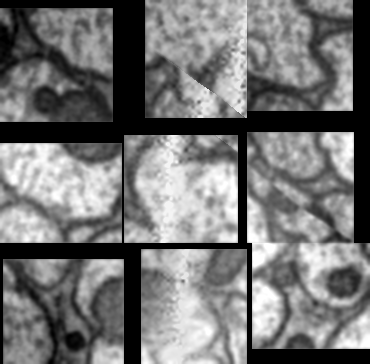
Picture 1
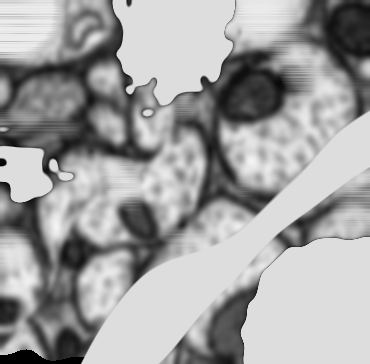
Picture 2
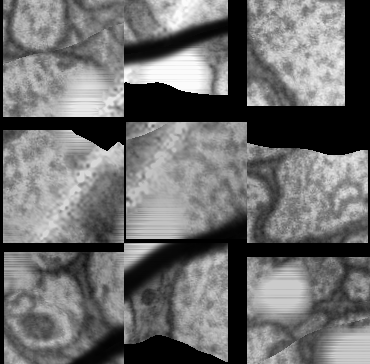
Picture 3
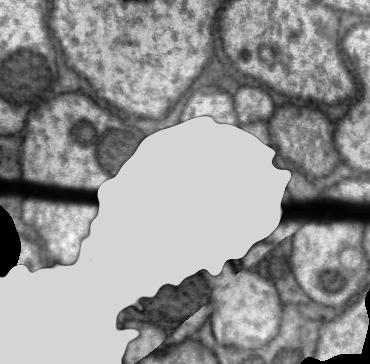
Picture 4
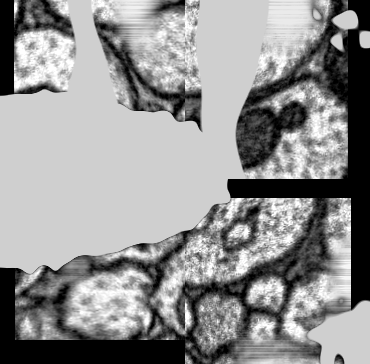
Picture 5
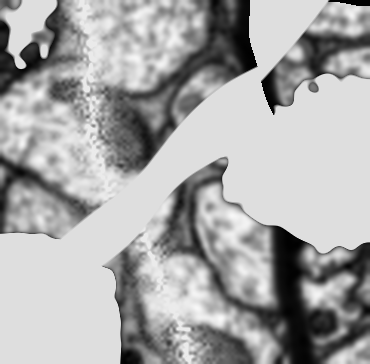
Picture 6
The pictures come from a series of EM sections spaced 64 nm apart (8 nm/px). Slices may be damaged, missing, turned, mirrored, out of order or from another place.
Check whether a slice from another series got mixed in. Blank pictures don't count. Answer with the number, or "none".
none

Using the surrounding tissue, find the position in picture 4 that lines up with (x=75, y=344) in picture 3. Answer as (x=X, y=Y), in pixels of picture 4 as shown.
(x=299, y=288)

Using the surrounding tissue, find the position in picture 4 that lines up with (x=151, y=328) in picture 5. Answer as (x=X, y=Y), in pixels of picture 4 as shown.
(x=212, y=337)

